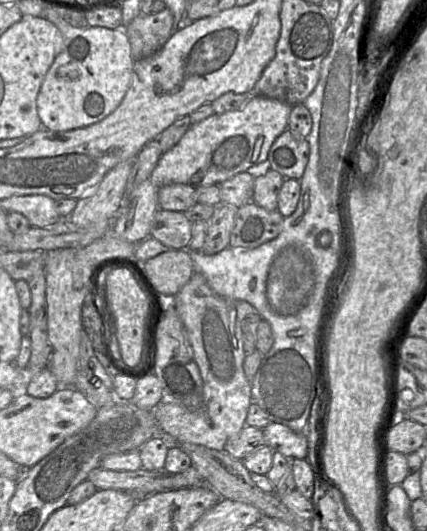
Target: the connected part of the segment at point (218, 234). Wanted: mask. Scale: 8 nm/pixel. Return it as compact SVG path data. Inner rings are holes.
M227 204L215 206L215 211L208 220L208 231L201 251L207 255L216 254L229 247L230 235L234 227L238 208Z

